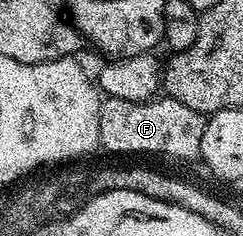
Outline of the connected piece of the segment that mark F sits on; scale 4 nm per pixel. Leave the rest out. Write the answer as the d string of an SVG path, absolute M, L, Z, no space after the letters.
M168 96L154 97L152 102L132 102L106 97L99 112L100 145L106 146L113 154L166 154L169 158L196 159L201 152L205 124L206 119L203 115Z

